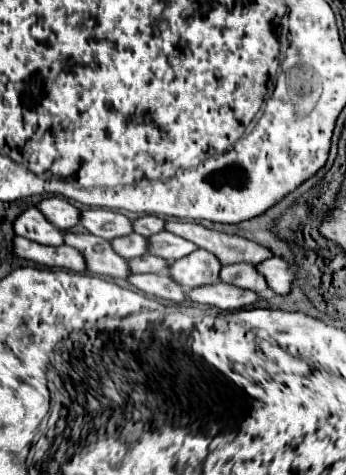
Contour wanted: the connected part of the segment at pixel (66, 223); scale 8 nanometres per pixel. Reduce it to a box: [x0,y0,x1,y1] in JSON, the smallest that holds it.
[37,197,81,231]

